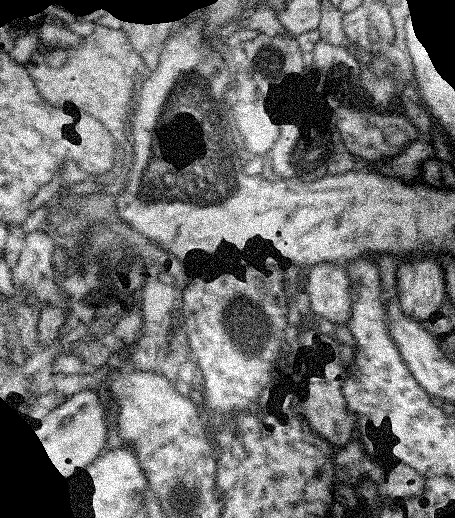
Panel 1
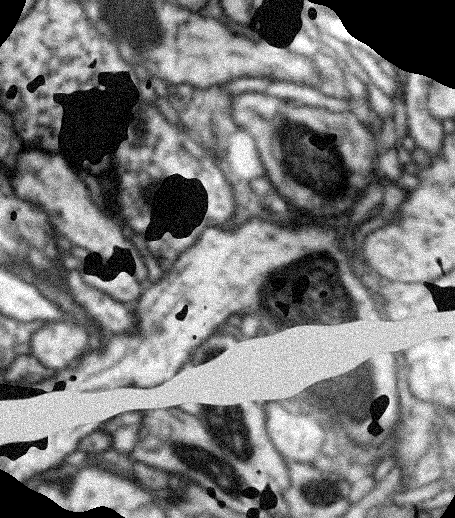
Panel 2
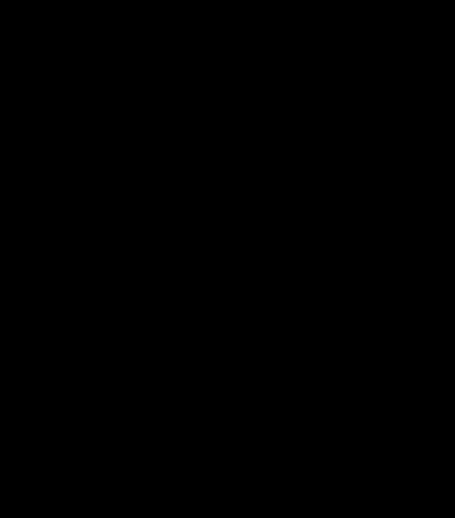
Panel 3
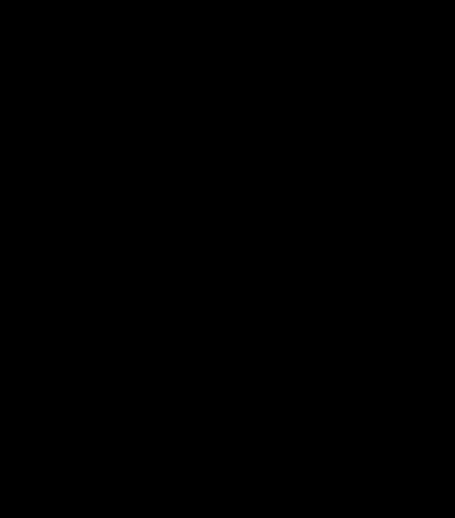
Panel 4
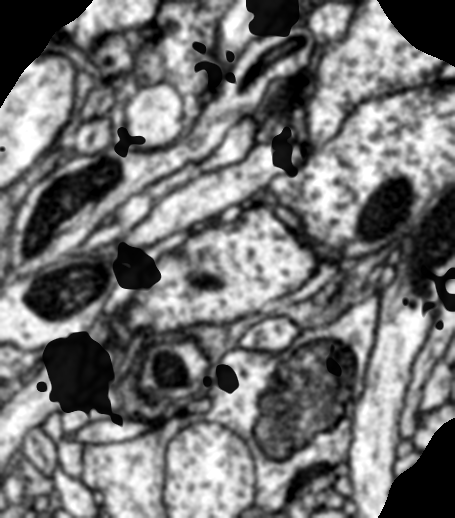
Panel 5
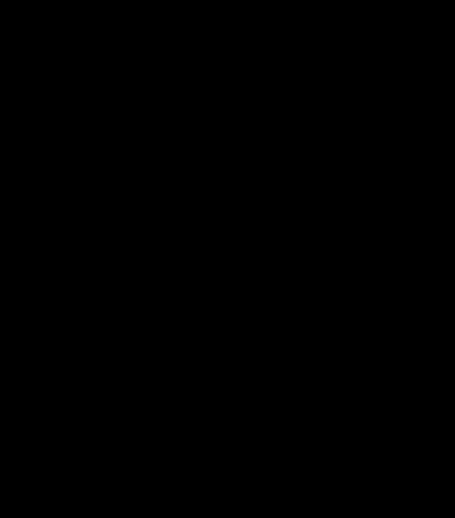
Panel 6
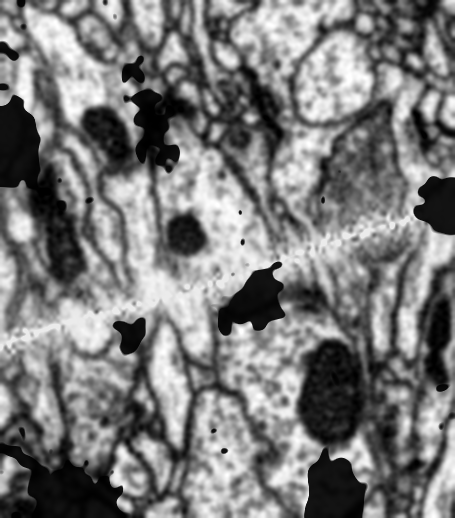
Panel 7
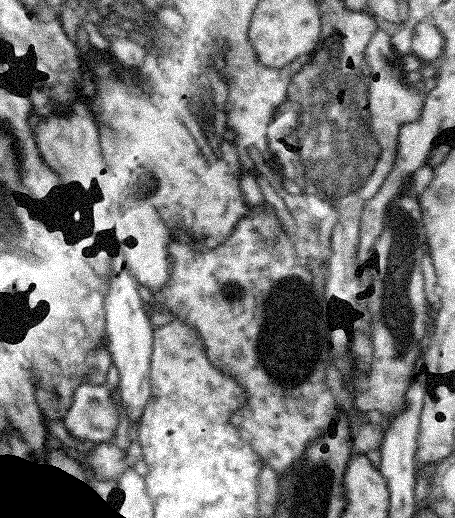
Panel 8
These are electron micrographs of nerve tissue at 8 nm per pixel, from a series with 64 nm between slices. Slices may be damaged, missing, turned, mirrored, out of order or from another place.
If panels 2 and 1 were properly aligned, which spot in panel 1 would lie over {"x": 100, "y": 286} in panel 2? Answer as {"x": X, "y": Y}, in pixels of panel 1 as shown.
{"x": 346, "y": 305}

